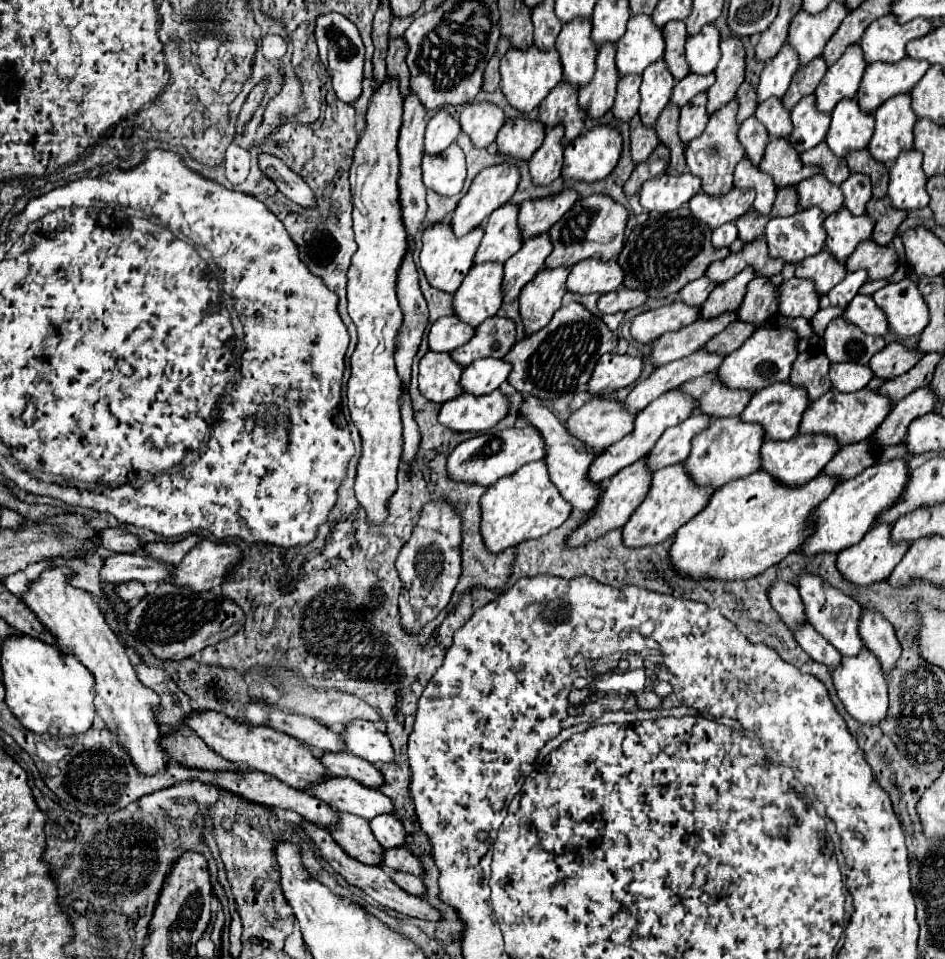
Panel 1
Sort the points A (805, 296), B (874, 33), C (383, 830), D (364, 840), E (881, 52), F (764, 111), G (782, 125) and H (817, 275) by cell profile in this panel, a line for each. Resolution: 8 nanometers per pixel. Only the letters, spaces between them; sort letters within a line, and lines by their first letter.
A
B E
C
D
F G
H

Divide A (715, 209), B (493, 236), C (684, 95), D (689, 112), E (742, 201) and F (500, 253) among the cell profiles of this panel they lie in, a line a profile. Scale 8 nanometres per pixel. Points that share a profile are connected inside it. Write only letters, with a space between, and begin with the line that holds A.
A E
B F
C
D

